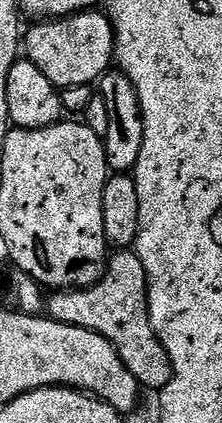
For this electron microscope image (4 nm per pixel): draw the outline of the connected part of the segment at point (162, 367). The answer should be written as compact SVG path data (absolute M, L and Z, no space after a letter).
M123 248L110 255L103 279L92 286L52 293L46 299L46 317L97 332L117 348L125 368L133 372L144 391L163 390L175 377L169 352L153 332L147 307L147 273L134 249Z

